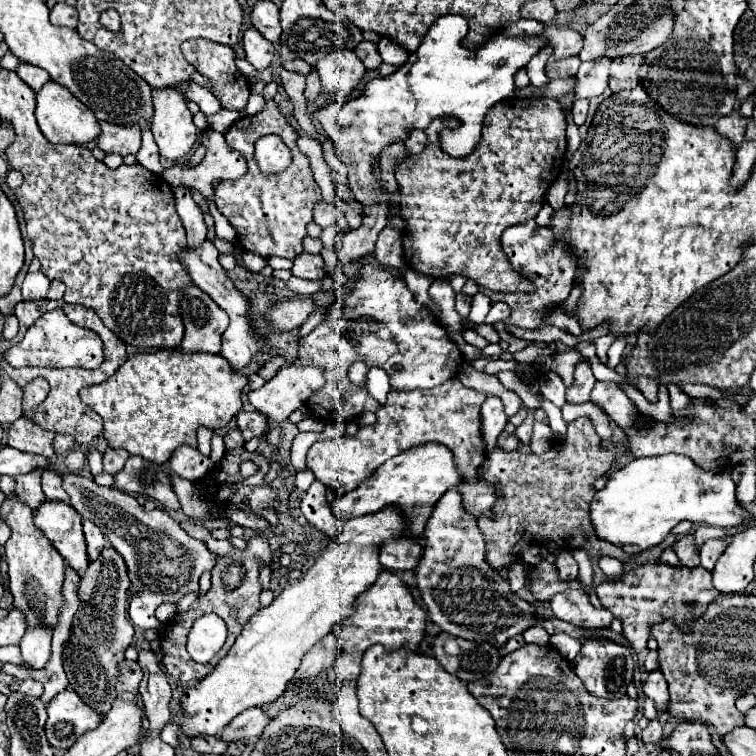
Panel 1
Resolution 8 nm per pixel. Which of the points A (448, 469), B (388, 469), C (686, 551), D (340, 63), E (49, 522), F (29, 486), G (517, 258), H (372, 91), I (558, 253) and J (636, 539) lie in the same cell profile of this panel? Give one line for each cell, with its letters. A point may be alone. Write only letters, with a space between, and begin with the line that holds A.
A B
C
D
E
F
G I
H
J

